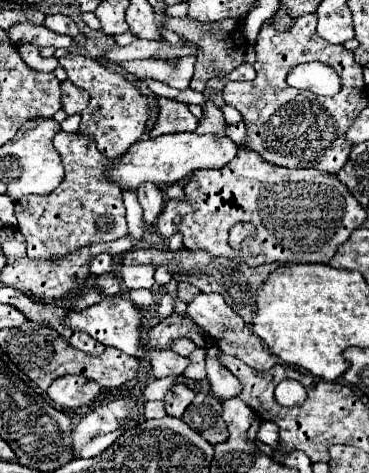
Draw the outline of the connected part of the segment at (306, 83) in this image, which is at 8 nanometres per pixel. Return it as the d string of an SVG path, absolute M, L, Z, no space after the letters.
M303 63L289 71L287 85L295 89L305 89L315 95L337 95L341 89L339 75L329 69L327 63Z

